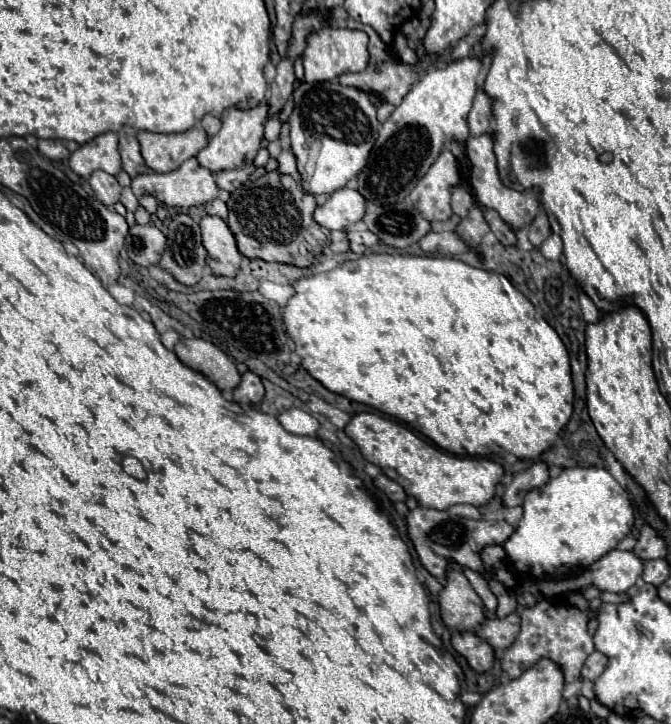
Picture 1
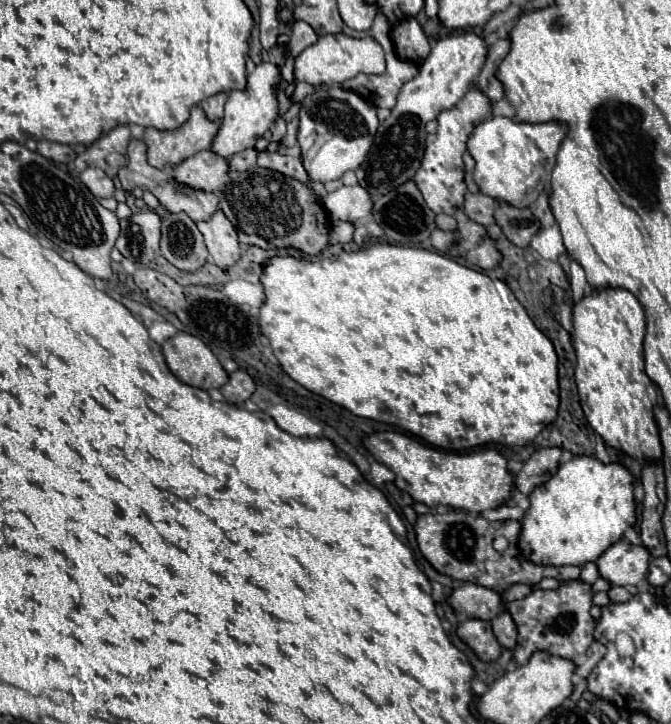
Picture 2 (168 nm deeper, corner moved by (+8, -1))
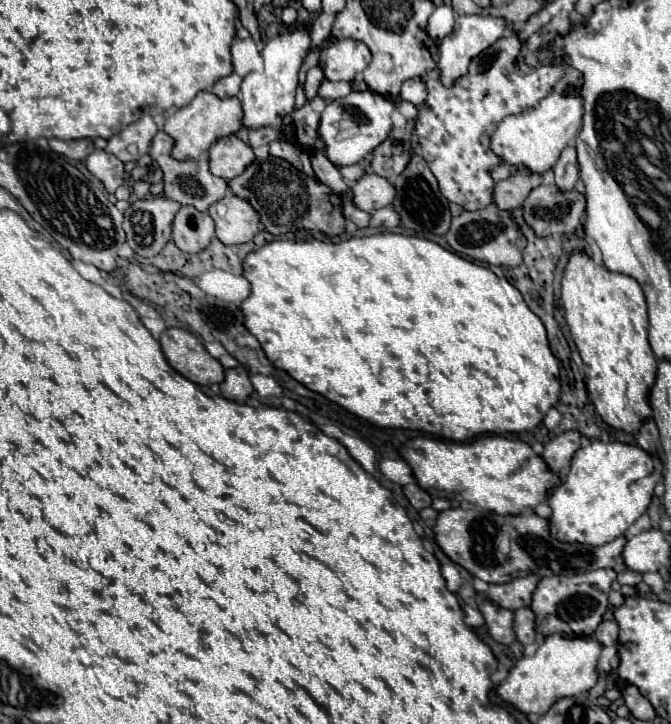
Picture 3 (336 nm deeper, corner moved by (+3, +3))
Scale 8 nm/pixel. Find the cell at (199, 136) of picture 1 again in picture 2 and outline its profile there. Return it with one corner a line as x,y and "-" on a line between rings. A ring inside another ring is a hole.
199,107
191,109
191,117
185,125
173,131
145,129
143,143
147,145
149,165
171,171
183,159
205,151
217,133
217,123
209,121

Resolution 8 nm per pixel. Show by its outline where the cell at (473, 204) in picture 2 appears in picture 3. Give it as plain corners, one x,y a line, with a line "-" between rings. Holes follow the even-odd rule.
518,169
512,177
506,181
498,181
494,187
494,201
500,209
516,209
524,203
526,195
542,183
544,175
534,175
532,171

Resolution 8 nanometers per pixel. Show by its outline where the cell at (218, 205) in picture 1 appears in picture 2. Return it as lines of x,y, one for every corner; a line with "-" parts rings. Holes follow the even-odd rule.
131,139
129,141
129,147
127,147
127,157
129,157
129,163
119,171
119,179
123,183
125,189
133,189
133,187
145,187
145,191
151,191
159,203
163,207
167,207
171,213
187,213
193,221
205,221
205,219
211,219
211,215
217,211
217,195
215,193
203,193
203,191
195,191
195,189
189,189
185,185
179,185
173,175
161,171
161,169
155,169
147,163
147,157
145,157
145,145
143,141
139,139

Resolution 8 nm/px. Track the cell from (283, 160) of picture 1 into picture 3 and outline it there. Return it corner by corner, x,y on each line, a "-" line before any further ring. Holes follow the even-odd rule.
316,65
316,67
308,69
308,73
306,73
306,97
308,97
308,99
316,95
316,91
318,91
318,87
320,87
322,79
324,79
322,67

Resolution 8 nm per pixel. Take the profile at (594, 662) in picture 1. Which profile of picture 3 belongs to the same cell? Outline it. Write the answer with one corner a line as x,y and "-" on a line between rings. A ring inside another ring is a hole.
616,619
602,621
594,633
594,639
598,639
602,645
612,645
618,641
618,623

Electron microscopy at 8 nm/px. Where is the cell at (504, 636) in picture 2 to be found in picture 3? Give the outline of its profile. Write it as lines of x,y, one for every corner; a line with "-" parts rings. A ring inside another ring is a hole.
522,607
522,609
514,611
514,629
516,629
516,637
522,645
530,645
536,641
534,611
530,611
530,607

